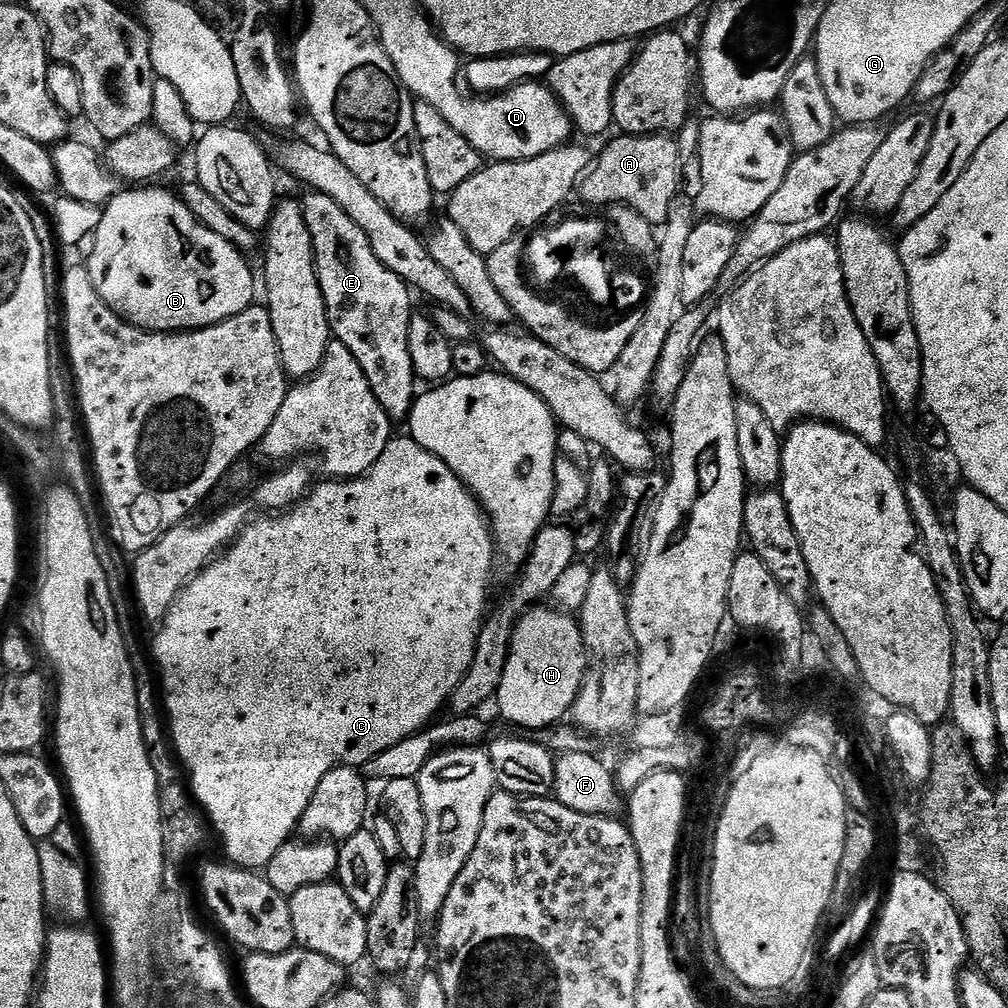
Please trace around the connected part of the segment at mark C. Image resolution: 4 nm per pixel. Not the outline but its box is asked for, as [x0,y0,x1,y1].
[154,435,498,870]

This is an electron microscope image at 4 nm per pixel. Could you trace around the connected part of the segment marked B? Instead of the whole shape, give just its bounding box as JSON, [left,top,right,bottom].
[86,187,256,332]

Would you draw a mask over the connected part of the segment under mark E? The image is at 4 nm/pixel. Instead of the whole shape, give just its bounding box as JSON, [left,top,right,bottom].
[302,191,418,422]

